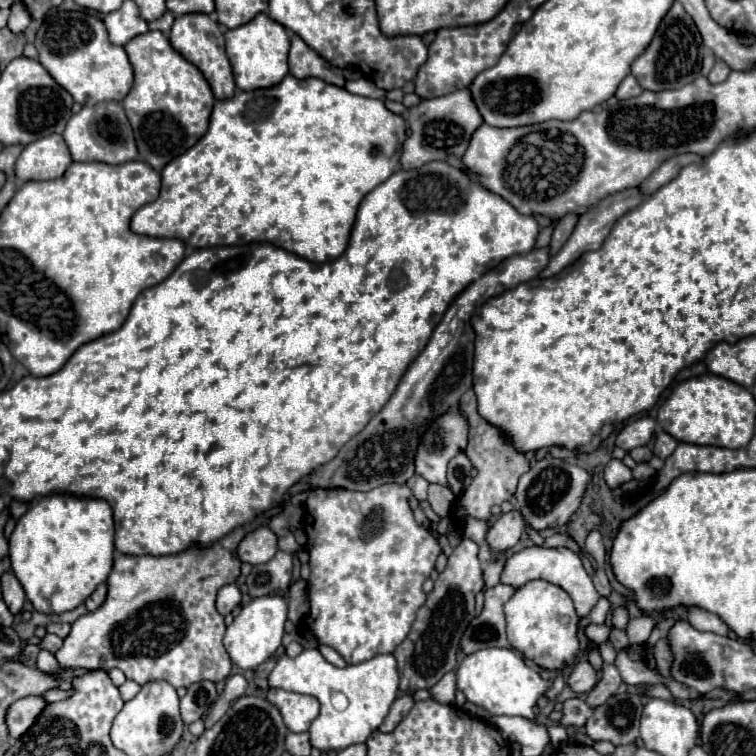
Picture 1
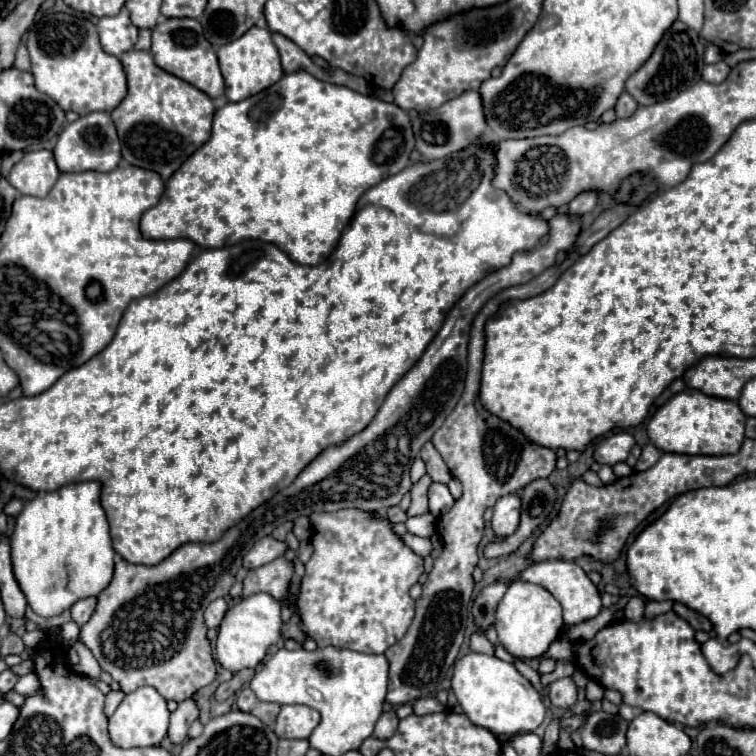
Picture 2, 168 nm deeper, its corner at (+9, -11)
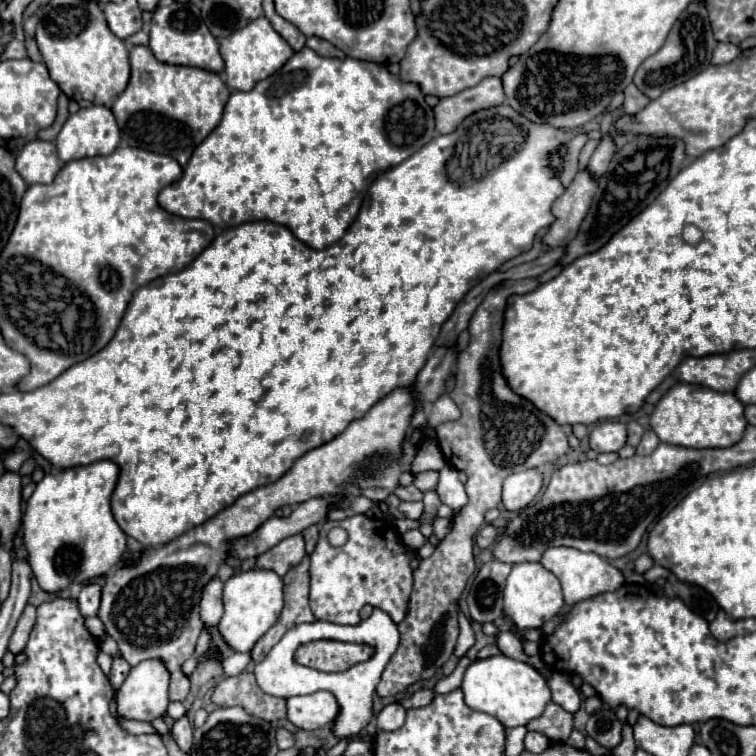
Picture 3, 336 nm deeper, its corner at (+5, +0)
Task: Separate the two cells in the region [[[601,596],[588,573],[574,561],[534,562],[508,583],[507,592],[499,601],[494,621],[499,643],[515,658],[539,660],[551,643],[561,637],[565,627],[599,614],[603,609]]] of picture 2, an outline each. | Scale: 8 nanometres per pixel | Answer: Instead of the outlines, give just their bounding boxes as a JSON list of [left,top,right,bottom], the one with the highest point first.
[[516,560,603,627],[494,579,565,660]]

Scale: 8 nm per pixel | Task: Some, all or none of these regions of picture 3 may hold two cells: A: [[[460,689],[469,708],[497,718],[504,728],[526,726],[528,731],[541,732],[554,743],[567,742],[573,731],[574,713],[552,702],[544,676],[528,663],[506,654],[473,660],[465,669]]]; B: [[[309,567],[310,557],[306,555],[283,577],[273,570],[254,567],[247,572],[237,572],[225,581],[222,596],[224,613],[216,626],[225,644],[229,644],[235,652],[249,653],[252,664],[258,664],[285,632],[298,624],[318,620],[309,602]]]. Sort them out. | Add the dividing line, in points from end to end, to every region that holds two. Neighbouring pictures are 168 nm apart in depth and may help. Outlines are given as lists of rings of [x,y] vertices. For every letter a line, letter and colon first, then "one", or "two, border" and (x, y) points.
A: two, border (551, 700), (539, 715), (526, 727)
B: two, border (282, 577), (283, 607), (275, 623), (252, 646), (250, 652)

